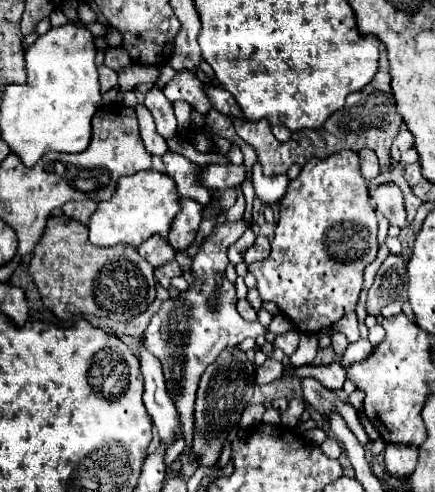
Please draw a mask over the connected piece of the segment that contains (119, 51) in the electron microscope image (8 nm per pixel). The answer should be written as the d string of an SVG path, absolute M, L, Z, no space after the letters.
M110 46L110 48L106 50L104 64L110 66L112 70L120 70L120 68L124 68L124 66L130 66L132 60L130 60L128 52L126 52L122 46Z

